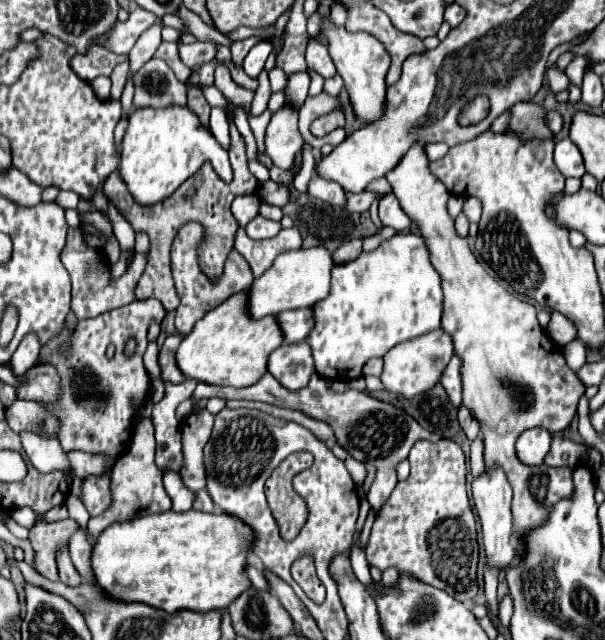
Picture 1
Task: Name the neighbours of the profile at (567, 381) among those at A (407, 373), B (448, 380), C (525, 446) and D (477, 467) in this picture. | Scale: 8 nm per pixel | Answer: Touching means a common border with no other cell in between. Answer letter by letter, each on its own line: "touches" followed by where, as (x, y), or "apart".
A: touches (450, 337)
B: touches (460, 376)
C: touches (516, 440)
D: touches (483, 451)

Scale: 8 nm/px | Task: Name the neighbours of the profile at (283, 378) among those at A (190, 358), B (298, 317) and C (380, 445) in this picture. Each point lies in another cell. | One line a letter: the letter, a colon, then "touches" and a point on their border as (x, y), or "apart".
A: touches (270, 354)
B: touches (294, 342)
C: touches (286, 387)

